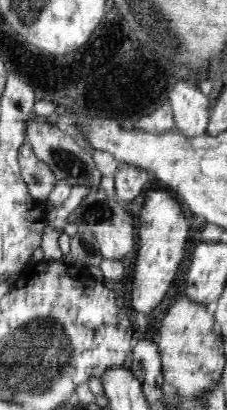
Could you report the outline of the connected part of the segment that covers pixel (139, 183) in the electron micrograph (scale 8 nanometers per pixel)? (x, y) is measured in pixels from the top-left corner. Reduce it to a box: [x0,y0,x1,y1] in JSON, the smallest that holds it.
[115,163,149,205]

